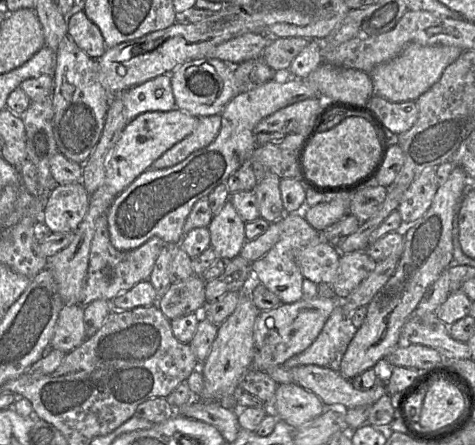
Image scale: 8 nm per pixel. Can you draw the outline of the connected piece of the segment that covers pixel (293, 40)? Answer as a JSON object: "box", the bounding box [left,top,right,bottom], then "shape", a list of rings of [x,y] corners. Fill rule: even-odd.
{"box":[261,37,309,71],"shape":[[[304,37],[274,38],[263,51],[261,58],[275,71],[288,71],[292,61],[309,41]]]}

